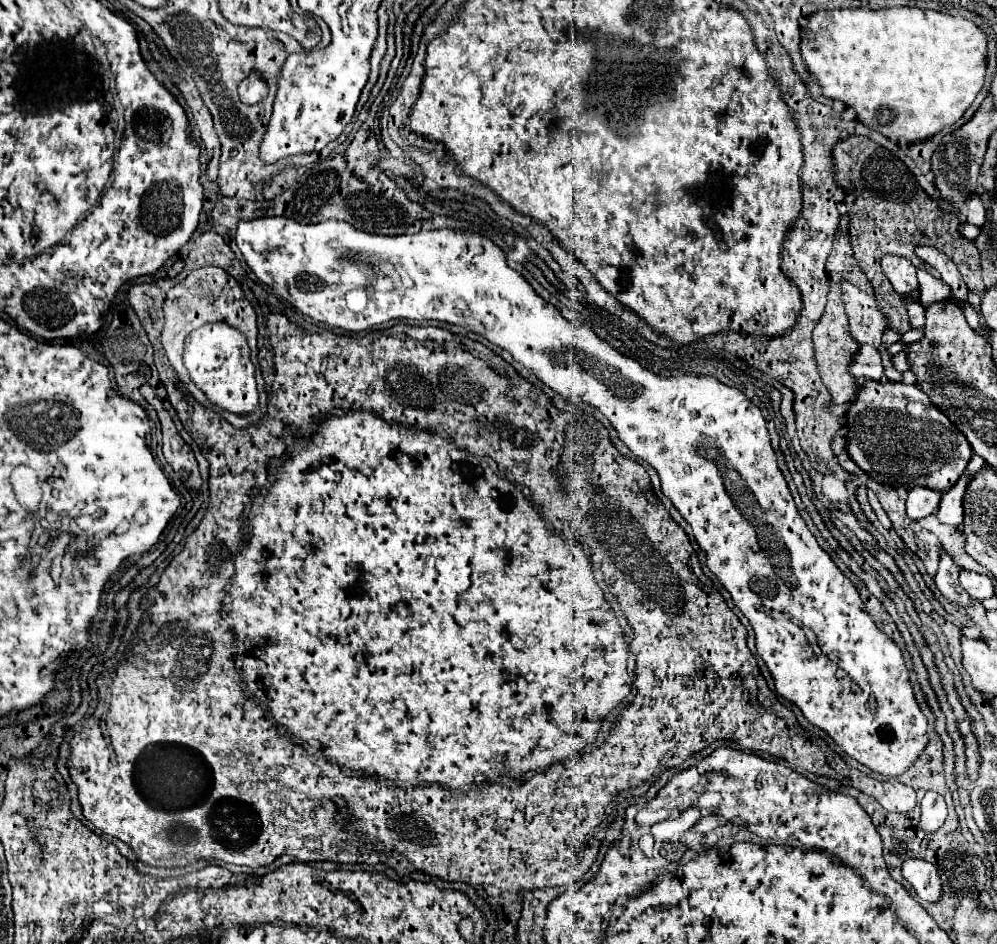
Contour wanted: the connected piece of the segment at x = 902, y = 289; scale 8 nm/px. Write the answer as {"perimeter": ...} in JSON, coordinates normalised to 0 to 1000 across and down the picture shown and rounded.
{"perimeter":[[[888,270],[888,274],[884,274],[884,285],[902,313],[914,313],[922,308],[918,281],[912,274],[900,270]]]}

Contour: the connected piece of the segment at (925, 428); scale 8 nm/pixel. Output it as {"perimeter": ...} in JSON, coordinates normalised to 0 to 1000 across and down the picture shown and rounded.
{"perimeter":[[[866,401],[858,425],[848,438],[848,476],[852,484],[880,512],[896,518],[932,516],[952,520],[966,503],[974,474],[960,452],[932,425],[920,408]]]}

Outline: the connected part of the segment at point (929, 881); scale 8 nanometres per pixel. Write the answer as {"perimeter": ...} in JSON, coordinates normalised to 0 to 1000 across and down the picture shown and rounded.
{"perimeter":[[[908,910],[904,918],[906,929],[928,954],[940,954],[944,948],[944,933],[936,914],[926,910]]]}

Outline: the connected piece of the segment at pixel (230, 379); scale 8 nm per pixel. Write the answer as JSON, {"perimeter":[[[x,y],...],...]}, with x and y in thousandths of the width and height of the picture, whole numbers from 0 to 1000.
{"perimeter":[[[206,342],[186,359],[184,387],[190,393],[192,404],[206,416],[208,425],[216,431],[236,438],[250,440],[260,431],[260,414],[256,406],[256,389],[252,385],[252,372],[246,355],[228,342]]]}

